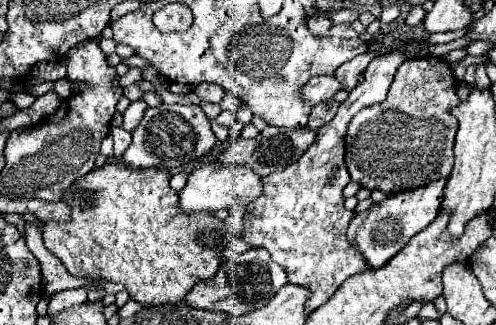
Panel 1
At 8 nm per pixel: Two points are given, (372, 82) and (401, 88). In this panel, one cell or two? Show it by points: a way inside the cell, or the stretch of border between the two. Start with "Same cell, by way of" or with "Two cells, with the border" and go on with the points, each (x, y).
Two cells, with the border (345, 157), (344, 139), (351, 118), (358, 114), (359, 110), (367, 106), (384, 102), (399, 66), (407, 58), (418, 56)

